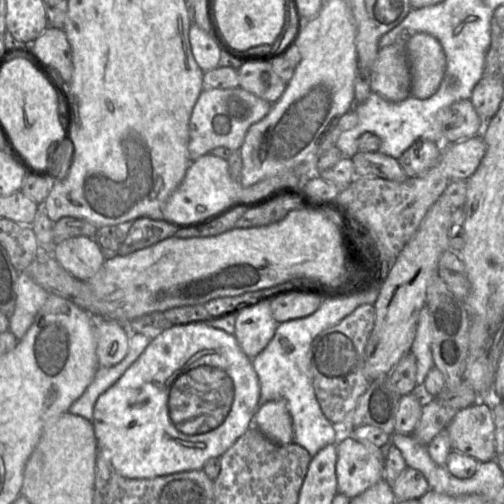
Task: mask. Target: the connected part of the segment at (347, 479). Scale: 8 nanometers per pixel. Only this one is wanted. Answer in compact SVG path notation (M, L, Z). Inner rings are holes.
M342 434L337 442L336 477L339 493L352 499L384 478L385 456L382 449L352 434Z

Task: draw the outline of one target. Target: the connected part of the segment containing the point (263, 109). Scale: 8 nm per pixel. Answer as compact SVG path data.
M241 88L203 89L189 122L188 150L191 161L211 153L217 147L239 150L251 125L261 121L273 104Z

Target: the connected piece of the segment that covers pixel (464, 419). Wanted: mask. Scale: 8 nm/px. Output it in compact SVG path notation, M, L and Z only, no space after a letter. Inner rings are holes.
M478 400L465 409L458 410L446 426L452 451L472 456L479 462L488 462L495 458L495 424L488 403Z

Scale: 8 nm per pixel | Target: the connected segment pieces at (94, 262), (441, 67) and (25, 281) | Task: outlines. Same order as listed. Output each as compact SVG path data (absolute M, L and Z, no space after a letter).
M78 236L53 246L53 255L61 266L75 278L88 281L105 261L95 238Z
M427 33L415 34L406 44L411 71L411 95L428 99L439 89L446 72L446 56L440 42Z
M26 272L19 273L15 309L9 317L9 330L17 340L26 334L48 296L49 293L35 283Z

